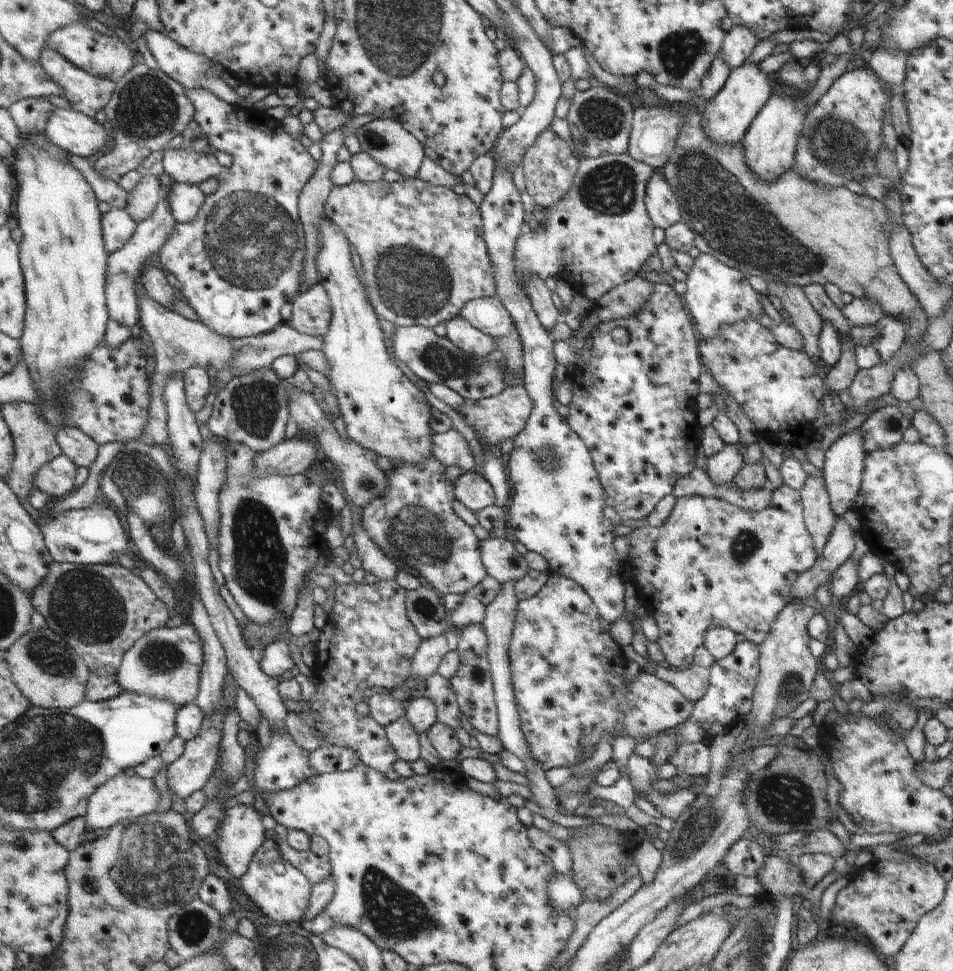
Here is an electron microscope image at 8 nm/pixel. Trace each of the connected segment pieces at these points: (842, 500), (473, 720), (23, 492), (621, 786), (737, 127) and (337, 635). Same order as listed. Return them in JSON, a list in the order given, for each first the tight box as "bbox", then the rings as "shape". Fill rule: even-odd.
[{"bbox":[823,426,867,516],"shape":[[[855,426],[847,432],[843,432],[829,448],[827,452],[823,452],[823,486],[825,492],[829,496],[831,502],[831,512],[833,516],[843,516],[847,512],[847,508],[853,508],[853,498],[857,496],[857,490],[861,486],[861,478],[863,478],[863,462],[867,458],[867,450],[863,446],[863,434],[861,434],[861,426]]]},{"bbox":[451,626,501,738],"shape":[[[483,626],[463,628],[463,632],[459,636],[457,654],[461,658],[461,668],[451,678],[451,690],[455,692],[459,708],[461,708],[463,716],[467,718],[469,726],[473,726],[481,734],[499,738],[499,734],[501,734],[499,710],[495,704],[495,690],[493,690],[493,682],[491,682],[491,666],[489,666],[489,656],[487,656],[487,636],[483,632]]]},{"bbox":[3,402,63,502],"shape":[[[15,402],[9,406],[3,406],[3,416],[7,420],[7,426],[11,428],[11,434],[15,436],[15,458],[11,462],[11,470],[7,474],[7,478],[3,478],[7,482],[7,486],[15,492],[15,496],[23,502],[31,500],[31,494],[37,488],[37,478],[39,478],[39,470],[43,470],[43,466],[47,466],[49,462],[55,462],[55,458],[59,458],[63,454],[63,448],[57,444],[57,432],[53,428],[49,428],[37,408],[33,404],[27,402]]]},{"bbox":[585,764,675,832],"shape":[[[627,764],[619,766],[619,780],[613,786],[591,786],[589,794],[585,796],[585,802],[591,802],[593,798],[601,798],[607,802],[613,802],[615,806],[621,808],[621,814],[625,818],[629,818],[637,828],[643,830],[643,826],[647,824],[655,824],[659,826],[663,832],[671,832],[675,822],[669,818],[661,818],[661,820],[651,820],[649,816],[645,816],[637,806],[635,806],[635,796],[633,796],[633,788],[629,784],[629,774],[627,774]]]},{"bbox":[701,60,773,144],"shape":[[[747,60],[739,68],[731,70],[727,74],[723,86],[719,88],[719,92],[711,98],[711,102],[705,102],[701,106],[701,110],[703,110],[703,130],[707,130],[707,136],[713,142],[719,142],[719,144],[741,142],[747,126],[757,116],[757,112],[767,102],[767,98],[771,96],[771,90],[773,90],[771,82],[773,82],[773,74],[765,72],[761,68],[761,62],[749,62]]]},{"bbox":[305,582,425,774],"shape":[[[399,582],[337,586],[335,608],[331,616],[327,616],[327,626],[317,640],[317,664],[311,670],[321,680],[311,710],[323,716],[325,722],[305,714],[307,722],[319,734],[327,736],[327,746],[349,746],[357,752],[363,764],[369,764],[383,774],[391,770],[399,756],[387,738],[387,728],[377,724],[371,716],[357,716],[355,706],[371,688],[397,688],[411,674],[411,662],[415,662],[417,650],[425,640],[421,640],[411,622],[407,598],[409,592]]]}]

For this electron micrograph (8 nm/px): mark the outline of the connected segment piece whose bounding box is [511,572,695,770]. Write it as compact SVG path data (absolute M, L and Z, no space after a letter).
M549 572L549 582L533 596L533 598L527 598L523 602L517 604L517 620L515 620L515 634L513 634L513 646L511 646L511 672L513 672L513 684L515 684L515 698L517 698L517 704L519 704L519 714L521 714L521 728L531 744L531 752L533 756L541 762L541 766L545 770L551 770L551 768L559 768L559 766L567 766L567 768L573 768L575 762L579 762L579 754L583 754L583 746L591 746L595 748L597 740L599 740L599 734L603 730L611 730L611 728L621 728L617 734L629 734L629 736L649 736L649 734L655 734L655 732L663 732L663 730L669 730L669 728L675 728L675 726L683 726L683 722L691 720L693 716L693 706L695 702L687 700L685 696L681 696L673 686L665 684L663 680L657 680L655 676L649 676L649 674L643 674L639 672L639 676L633 678L633 682L629 682L629 692L619 692L623 690L621 686L621 668L625 668L627 660L625 656L621 654L619 646L609 638L609 634L601 628L599 624L599 608L595 608L595 600L591 600L591 596L587 596L587 592L575 584L575 580L569 580L567 576L563 574L557 574L557 572Z

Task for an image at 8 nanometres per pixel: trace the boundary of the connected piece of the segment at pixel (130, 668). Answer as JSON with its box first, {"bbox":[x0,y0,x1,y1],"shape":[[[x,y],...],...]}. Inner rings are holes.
{"bbox":[117,622,207,706],"shape":[[[183,622],[181,628],[155,630],[145,634],[135,648],[129,650],[123,660],[123,670],[117,672],[117,680],[123,686],[123,692],[151,694],[159,698],[171,698],[173,702],[189,706],[199,698],[203,686],[203,670],[207,666],[207,640],[199,634],[199,628],[193,622]]]}

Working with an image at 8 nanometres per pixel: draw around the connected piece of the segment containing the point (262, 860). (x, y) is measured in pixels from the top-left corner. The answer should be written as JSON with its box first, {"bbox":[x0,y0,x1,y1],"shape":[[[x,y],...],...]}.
{"bbox":[241,840,313,924],"shape":[[[267,840],[267,846],[259,850],[259,854],[255,854],[251,870],[247,870],[247,874],[243,874],[241,878],[241,886],[265,916],[281,924],[299,924],[309,908],[309,898],[313,890],[313,884],[307,880],[307,876],[283,856],[279,842],[273,840]]]}

